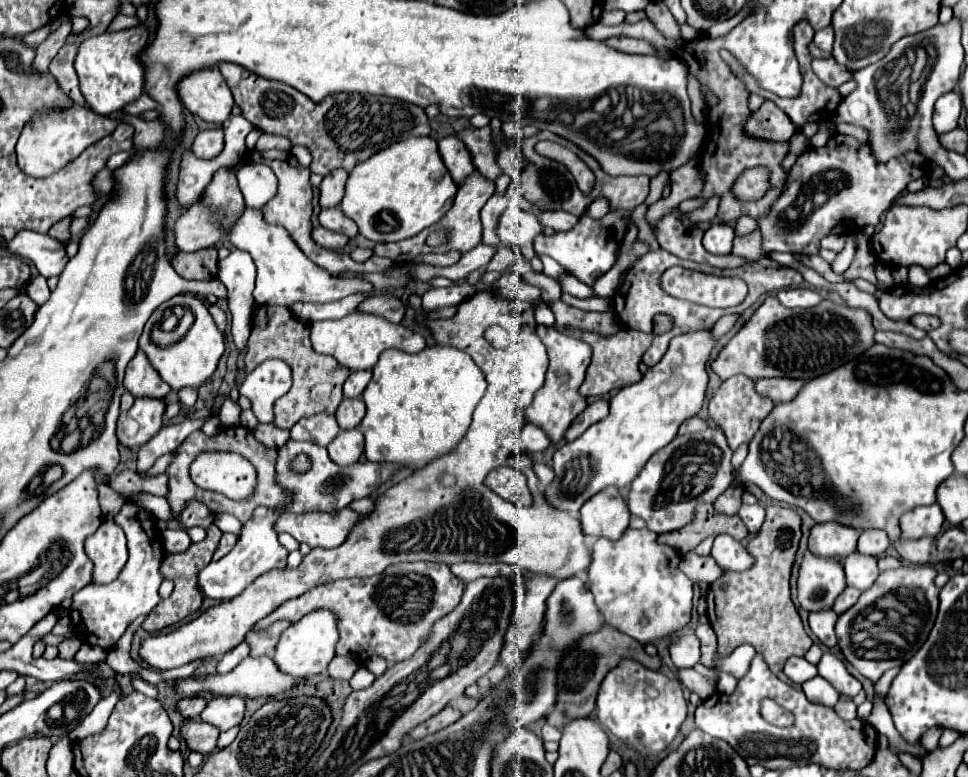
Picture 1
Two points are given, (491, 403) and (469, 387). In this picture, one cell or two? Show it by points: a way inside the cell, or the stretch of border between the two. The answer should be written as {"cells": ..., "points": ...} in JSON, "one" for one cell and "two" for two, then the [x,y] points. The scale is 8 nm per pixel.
{"cells":"two","points":[[433,459],[449,453],[463,438],[471,424],[475,407],[483,398],[487,388],[483,372],[467,353],[457,349],[457,347],[437,344]]}

